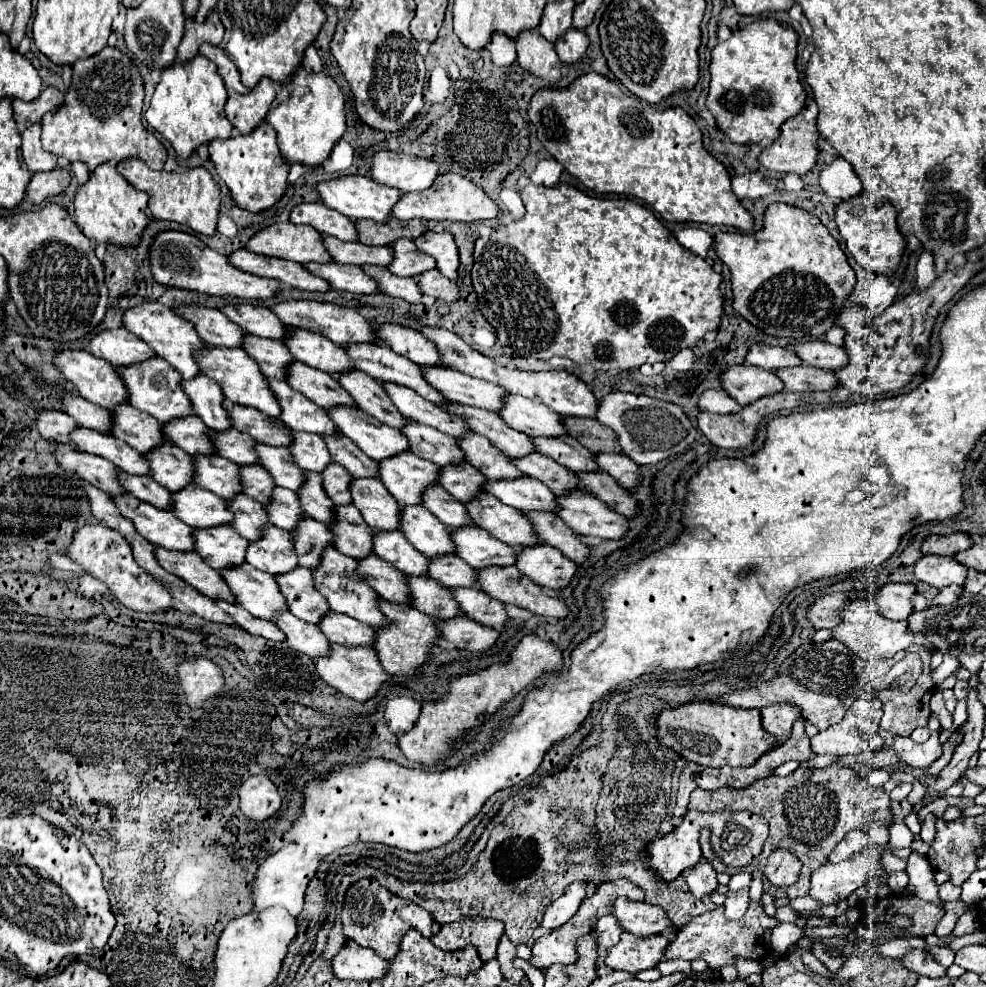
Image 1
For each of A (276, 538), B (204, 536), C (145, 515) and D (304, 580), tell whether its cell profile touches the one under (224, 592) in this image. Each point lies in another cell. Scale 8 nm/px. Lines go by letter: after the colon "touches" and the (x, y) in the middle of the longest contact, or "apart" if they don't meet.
A: apart
B: touches (206, 561)
C: touches (174, 550)
D: apart

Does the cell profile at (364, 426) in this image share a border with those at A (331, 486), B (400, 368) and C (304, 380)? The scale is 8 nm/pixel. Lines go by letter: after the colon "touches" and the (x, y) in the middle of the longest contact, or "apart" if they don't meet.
A: apart
B: apart
C: touches (342, 407)

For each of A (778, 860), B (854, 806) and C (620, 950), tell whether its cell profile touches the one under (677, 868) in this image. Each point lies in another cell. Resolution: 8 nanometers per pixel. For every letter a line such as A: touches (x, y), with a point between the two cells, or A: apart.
A: apart
B: touches (698, 841)
C: apart

